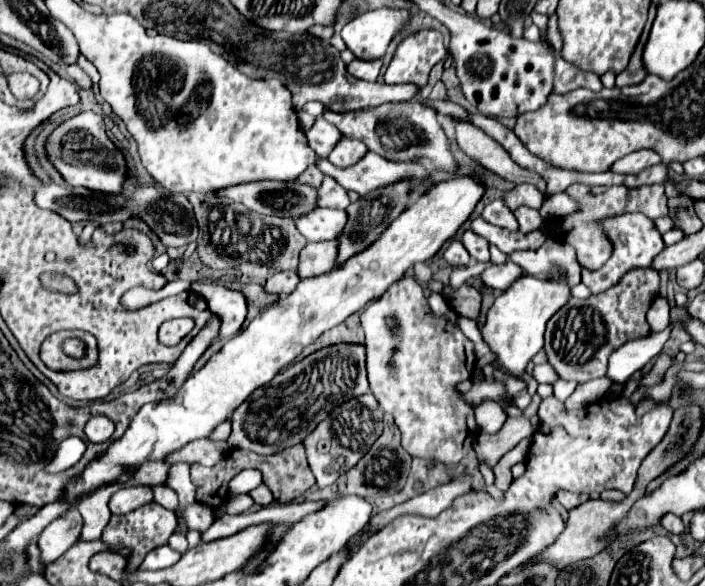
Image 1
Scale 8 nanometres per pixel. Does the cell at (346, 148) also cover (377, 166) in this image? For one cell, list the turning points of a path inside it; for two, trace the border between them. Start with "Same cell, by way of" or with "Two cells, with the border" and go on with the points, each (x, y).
Two cells, with the border (327, 159), (333, 165), (336, 165), (336, 168), (349, 168), (350, 166), (356, 165), (357, 161), (360, 161), (361, 157), (364, 157), (367, 151)

